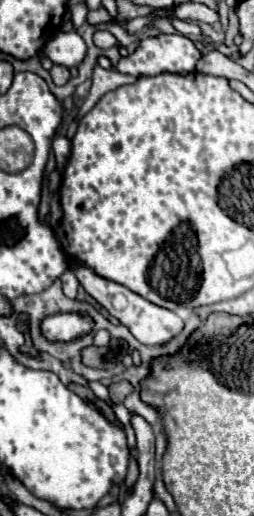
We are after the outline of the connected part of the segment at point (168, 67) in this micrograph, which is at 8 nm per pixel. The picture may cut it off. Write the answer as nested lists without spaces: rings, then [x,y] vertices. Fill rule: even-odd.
[[[158,35],[140,41],[138,49],[120,59],[116,69],[134,77],[160,73],[192,73],[202,53],[184,35]]]

